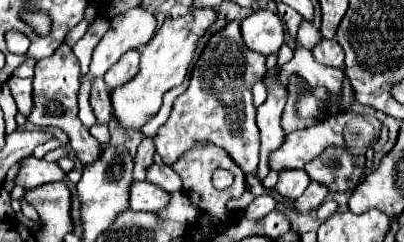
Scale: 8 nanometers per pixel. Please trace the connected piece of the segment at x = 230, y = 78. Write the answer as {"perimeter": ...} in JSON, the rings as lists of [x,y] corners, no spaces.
{"perimeter":[[[228,23],[220,33],[212,35],[202,57],[198,59],[190,87],[182,93],[172,107],[168,121],[152,137],[156,153],[164,165],[174,165],[186,151],[198,143],[212,143],[222,147],[244,175],[256,171],[259,163],[260,132],[256,124],[256,107],[253,104],[252,87],[266,73],[266,57],[252,53],[242,37],[240,23]]]}

